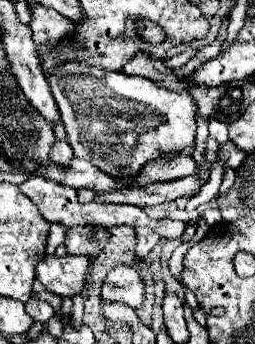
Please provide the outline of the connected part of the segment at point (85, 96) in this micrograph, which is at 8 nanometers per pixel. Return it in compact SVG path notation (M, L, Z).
M79 61L57 63L45 71L61 111L75 157L95 163L109 175L135 175L155 155L183 151L195 139L197 107L189 91L167 91L149 79L105 71Z

